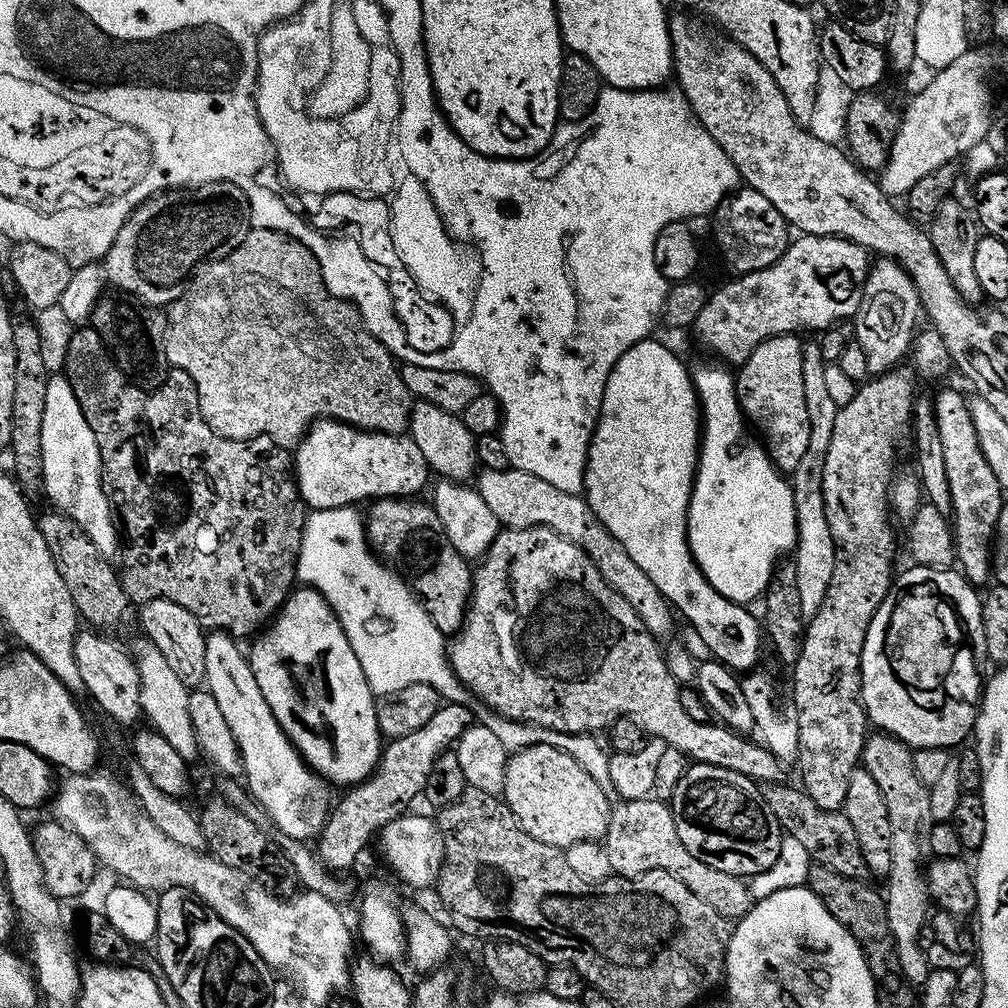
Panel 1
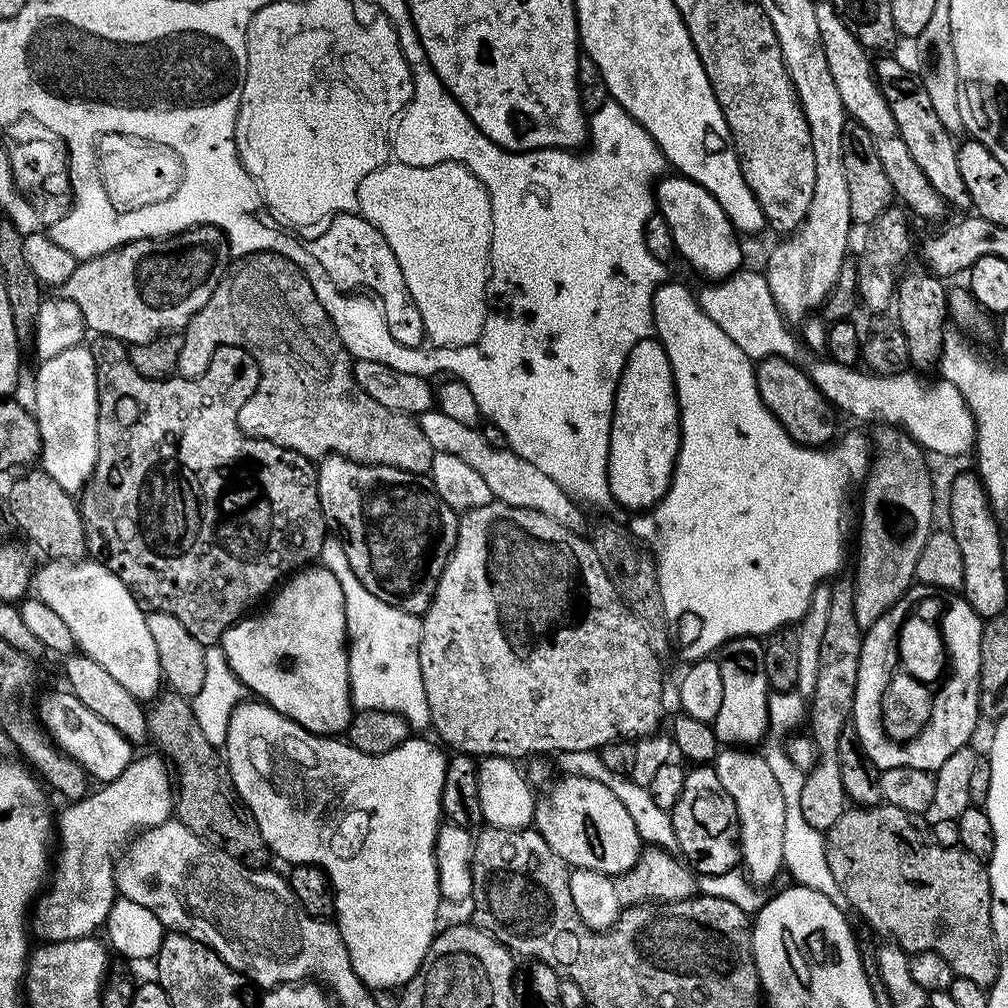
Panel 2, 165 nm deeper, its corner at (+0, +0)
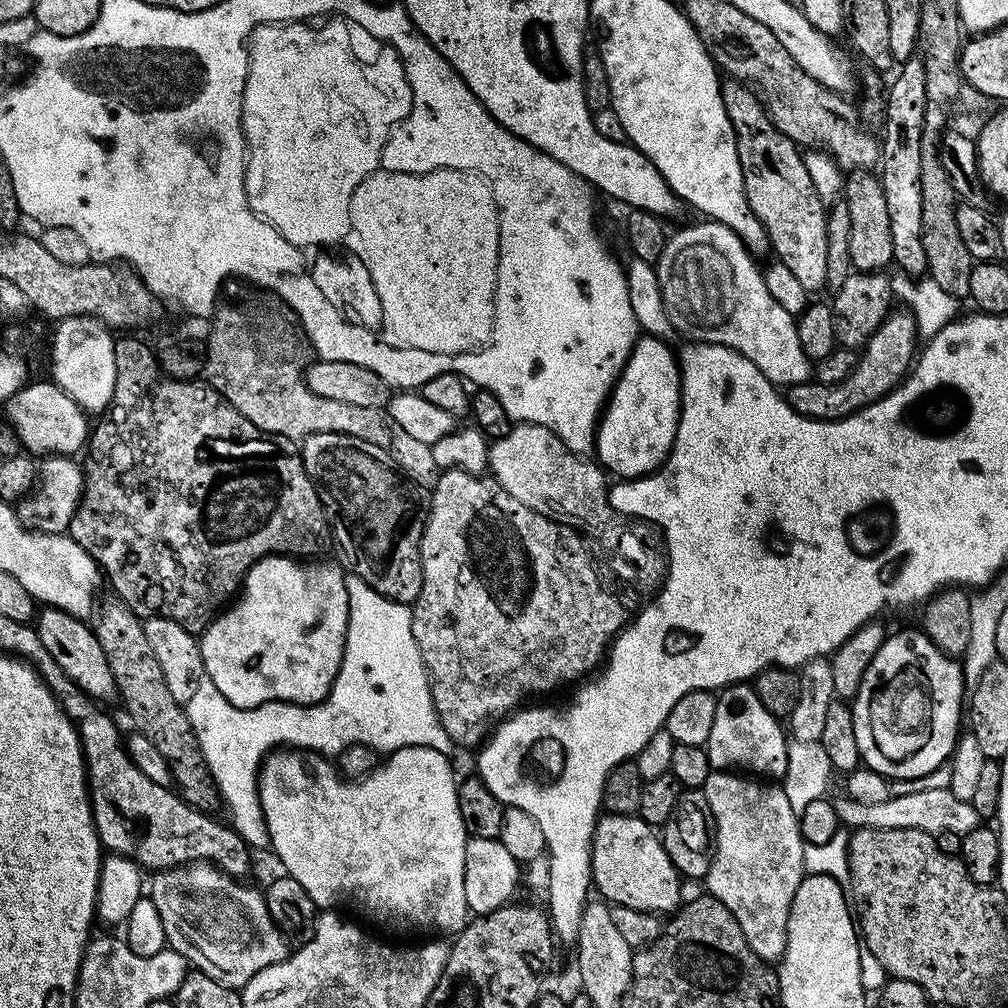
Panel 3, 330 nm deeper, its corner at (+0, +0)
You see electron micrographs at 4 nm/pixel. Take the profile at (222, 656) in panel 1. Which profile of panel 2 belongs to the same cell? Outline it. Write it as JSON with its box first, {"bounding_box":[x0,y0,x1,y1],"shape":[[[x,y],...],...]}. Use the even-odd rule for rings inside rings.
{"bounding_box":[222,698,448,989],"shape":[[[248,698],[248,701],[237,703],[236,708],[230,714],[230,722],[226,726],[226,738],[222,745],[222,755],[228,762],[228,769],[232,775],[232,784],[236,793],[250,810],[254,822],[258,822],[258,830],[262,830],[262,838],[268,843],[269,853],[280,860],[285,860],[288,866],[297,864],[311,864],[314,868],[320,868],[328,876],[328,882],[332,885],[332,891],[336,898],[336,911],[334,923],[340,929],[342,942],[350,954],[350,962],[354,974],[369,989],[393,988],[399,989],[408,984],[414,974],[418,974],[418,966],[426,958],[430,950],[432,940],[438,931],[436,919],[440,916],[440,883],[438,882],[438,866],[436,865],[436,835],[442,827],[442,782],[446,782],[446,766],[448,756],[440,753],[428,740],[416,740],[409,738],[402,742],[394,750],[386,754],[371,756],[362,754],[347,739],[333,738],[330,736],[317,736],[315,732],[308,732],[301,724],[295,724],[290,718],[286,718],[278,710],[261,702],[256,698]]]}

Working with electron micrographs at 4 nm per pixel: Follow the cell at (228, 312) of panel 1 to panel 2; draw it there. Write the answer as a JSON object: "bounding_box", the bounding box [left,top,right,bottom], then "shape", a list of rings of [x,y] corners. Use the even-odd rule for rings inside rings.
{"bounding_box":[178,252,433,473],"shape":[[[251,252],[250,255],[233,259],[229,263],[228,271],[225,272],[223,278],[218,282],[214,294],[210,294],[210,302],[206,302],[206,306],[202,306],[202,310],[198,310],[198,314],[194,314],[192,323],[187,324],[182,329],[184,338],[182,342],[182,354],[178,354],[180,368],[183,368],[183,373],[188,378],[201,376],[210,366],[212,355],[218,346],[222,346],[223,344],[242,346],[258,362],[258,366],[260,367],[258,390],[254,390],[254,394],[244,403],[242,410],[238,410],[240,429],[248,436],[253,436],[259,440],[269,440],[278,446],[289,448],[309,458],[323,458],[330,455],[345,456],[351,460],[357,460],[359,464],[381,464],[382,466],[401,468],[407,472],[431,473],[433,451],[430,441],[426,438],[426,434],[422,434],[419,423],[404,412],[395,412],[386,406],[380,405],[378,402],[374,402],[374,398],[370,398],[370,394],[366,394],[366,390],[362,390],[358,386],[358,382],[352,373],[354,357],[344,349],[344,345],[335,333],[331,321],[330,314],[324,311],[322,302],[318,302],[318,294],[314,294],[314,286],[310,286],[306,274],[289,256],[283,256],[281,252]]]}

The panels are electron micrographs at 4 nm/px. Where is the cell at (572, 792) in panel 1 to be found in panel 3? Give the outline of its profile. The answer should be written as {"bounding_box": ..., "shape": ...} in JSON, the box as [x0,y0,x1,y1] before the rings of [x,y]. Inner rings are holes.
{"bounding_box":[592,814,682,914],"shape":[[[604,814],[597,819],[592,835],[592,883],[609,905],[621,904],[632,910],[672,914],[682,904],[682,877],[670,862],[663,839],[653,825],[636,814]]]}

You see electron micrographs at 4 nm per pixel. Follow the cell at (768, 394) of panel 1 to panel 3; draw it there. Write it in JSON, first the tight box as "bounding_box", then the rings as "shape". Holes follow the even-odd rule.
{"bounding_box":[786,310,918,420],"shape":[[[908,310],[896,311],[889,311],[888,317],[868,339],[859,353],[854,370],[845,380],[837,384],[805,382],[791,385],[786,392],[788,405],[811,420],[841,420],[861,412],[863,408],[878,402],[887,392],[892,391],[907,377],[918,352],[915,318]]]}

